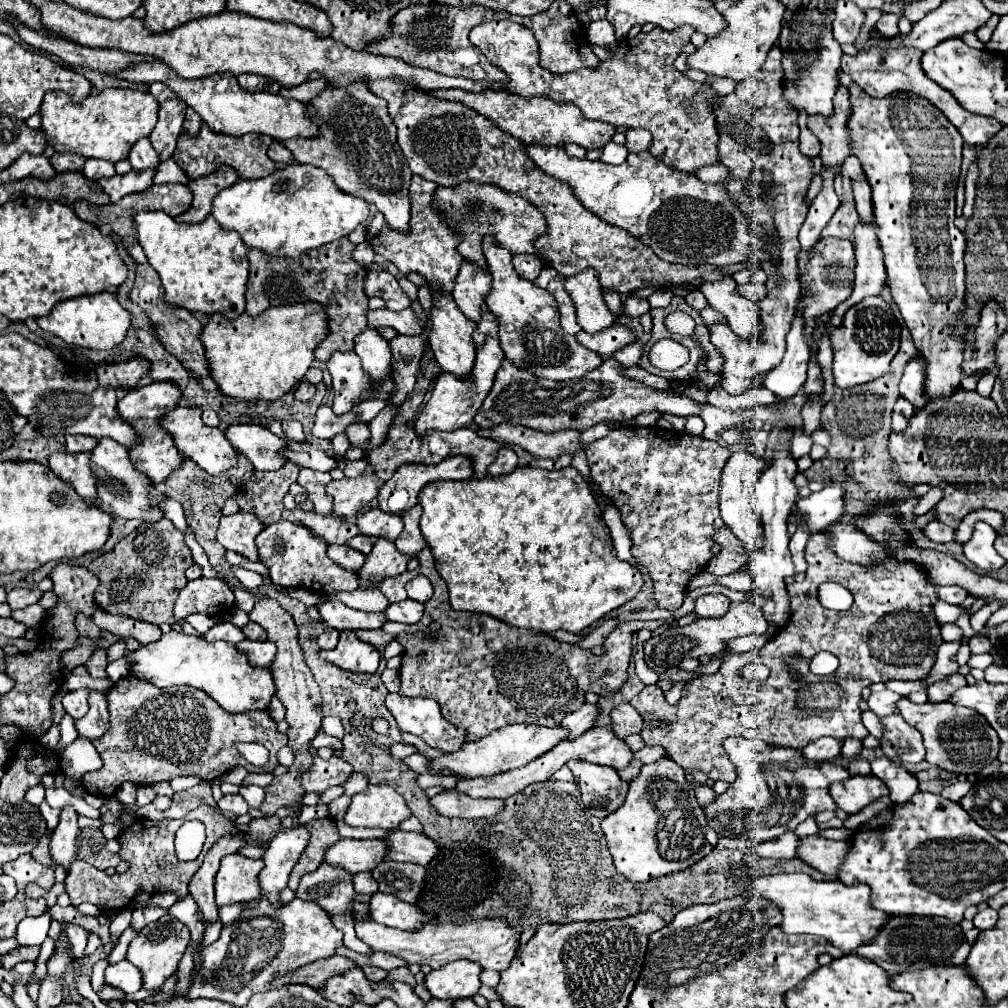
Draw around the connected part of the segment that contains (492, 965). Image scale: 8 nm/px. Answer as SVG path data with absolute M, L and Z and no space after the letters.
M358 920L356 936L366 942L374 952L388 952L408 964L428 964L430 968L442 968L448 962L466 958L478 962L486 970L502 972L514 958L520 938L520 926L513 927L504 920L478 920L470 924L424 924L418 930L396 930L374 920Z

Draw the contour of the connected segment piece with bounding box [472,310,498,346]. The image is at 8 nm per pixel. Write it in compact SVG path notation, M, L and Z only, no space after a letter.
M484 310L484 316L482 316L482 320L478 322L478 328L476 328L476 332L472 334L474 336L474 342L480 346L488 336L496 336L498 338L498 320L496 320L496 316L492 316L492 312L488 312L488 310Z

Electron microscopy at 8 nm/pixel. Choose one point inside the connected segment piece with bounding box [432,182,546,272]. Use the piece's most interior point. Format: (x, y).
(474, 211)

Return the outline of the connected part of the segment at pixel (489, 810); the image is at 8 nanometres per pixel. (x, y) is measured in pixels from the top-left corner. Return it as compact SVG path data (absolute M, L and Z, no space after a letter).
M444 790L442 794L436 794L430 798L430 806L440 816L450 818L486 818L500 812L504 806L504 800L474 800L466 794Z

